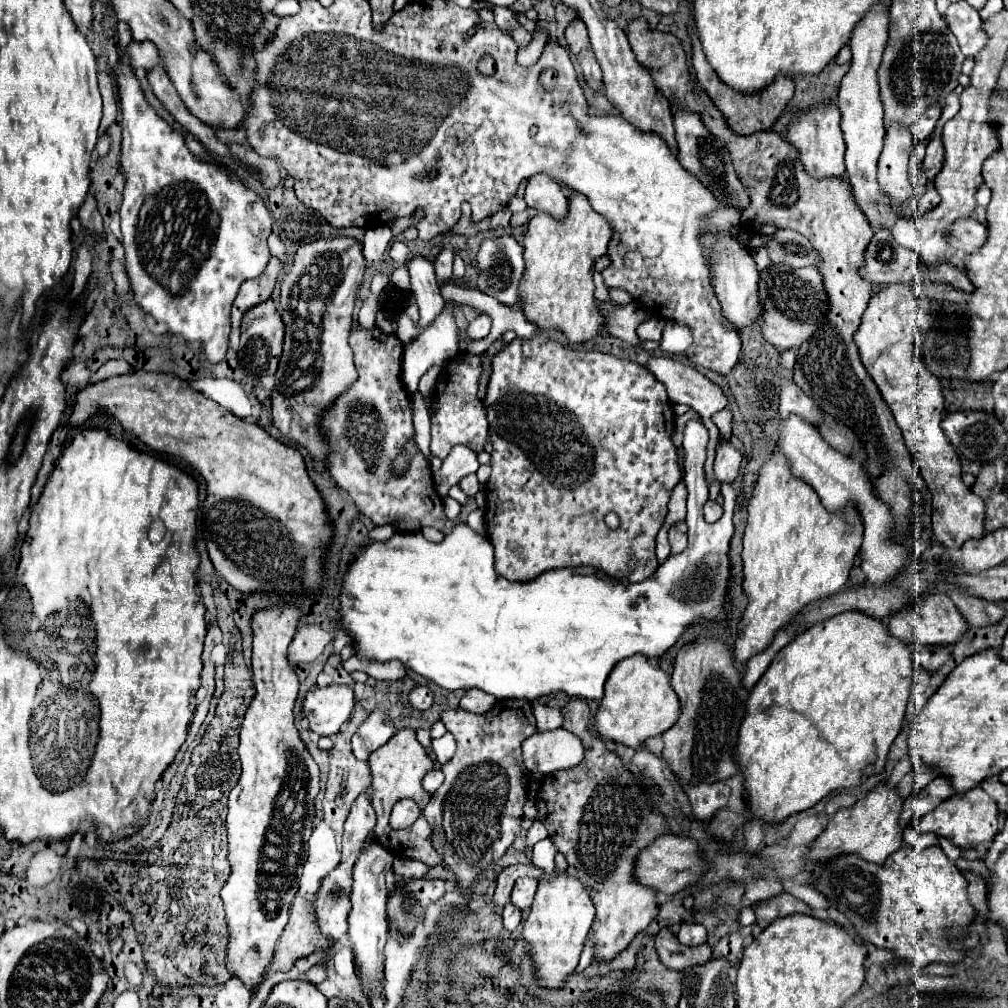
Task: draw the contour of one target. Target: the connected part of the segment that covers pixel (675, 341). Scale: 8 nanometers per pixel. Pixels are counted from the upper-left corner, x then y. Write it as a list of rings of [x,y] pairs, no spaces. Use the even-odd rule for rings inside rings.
[[[667,322],[665,332],[663,332],[663,340],[661,340],[661,348],[667,350],[669,354],[685,354],[685,350],[691,346],[693,338],[691,338],[691,330],[687,330],[685,326],[679,326],[677,322]]]

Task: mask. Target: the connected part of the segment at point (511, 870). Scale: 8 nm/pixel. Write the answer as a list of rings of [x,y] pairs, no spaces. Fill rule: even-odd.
[[[529,864],[529,866],[509,866],[505,868],[499,878],[497,878],[497,890],[495,890],[495,896],[493,896],[493,902],[497,906],[497,910],[501,910],[507,902],[509,902],[509,896],[511,896],[511,890],[513,890],[513,884],[515,880],[523,878],[523,876],[541,876],[541,868]]]

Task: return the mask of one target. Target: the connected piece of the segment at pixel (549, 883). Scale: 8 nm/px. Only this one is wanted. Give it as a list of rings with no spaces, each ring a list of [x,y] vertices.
[[[565,872],[557,876],[551,874],[549,880],[545,874],[539,878],[539,890],[535,894],[531,914],[523,924],[523,938],[529,944],[535,978],[541,988],[561,990],[565,986],[571,972],[577,968],[593,918],[595,906],[577,878],[569,878]]]

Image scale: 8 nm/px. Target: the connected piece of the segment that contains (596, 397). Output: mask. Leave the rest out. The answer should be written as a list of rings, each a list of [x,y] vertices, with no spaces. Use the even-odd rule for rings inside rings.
[[[543,336],[537,338],[515,338],[511,344],[505,344],[503,352],[499,352],[493,358],[493,374],[487,386],[487,420],[489,420],[489,440],[493,444],[491,452],[491,478],[485,486],[487,494],[487,506],[485,506],[485,524],[487,524],[487,536],[489,542],[495,548],[495,572],[501,574],[507,580],[533,580],[535,576],[543,574],[551,568],[563,568],[563,566],[595,566],[603,570],[607,576],[613,576],[617,580],[633,574],[633,582],[643,582],[649,578],[659,562],[655,556],[655,536],[659,528],[665,522],[667,516],[667,502],[671,496],[671,490],[681,480],[681,468],[677,462],[677,448],[673,446],[671,434],[675,432],[675,412],[671,408],[669,396],[665,392],[665,386],[653,378],[653,374],[631,360],[621,360],[611,354],[601,352],[585,352],[585,350],[567,350],[561,344],[547,340]],[[605,512],[615,512],[619,516],[619,528],[611,530],[603,516]]]

